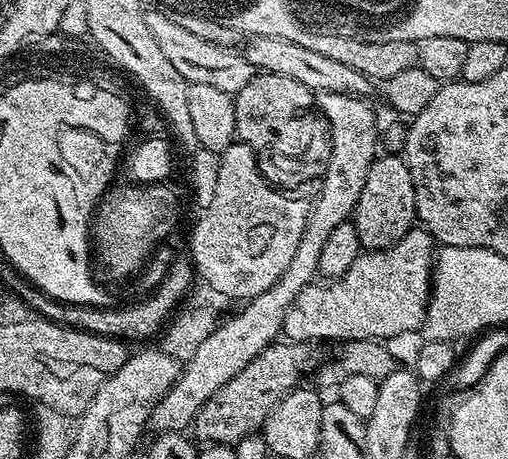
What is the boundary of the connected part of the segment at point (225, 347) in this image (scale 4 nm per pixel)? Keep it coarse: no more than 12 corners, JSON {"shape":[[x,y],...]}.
{"shape":[[318,91],[331,161],[283,277],[218,322],[151,409],[184,432],[278,342],[379,154],[360,94]]}

